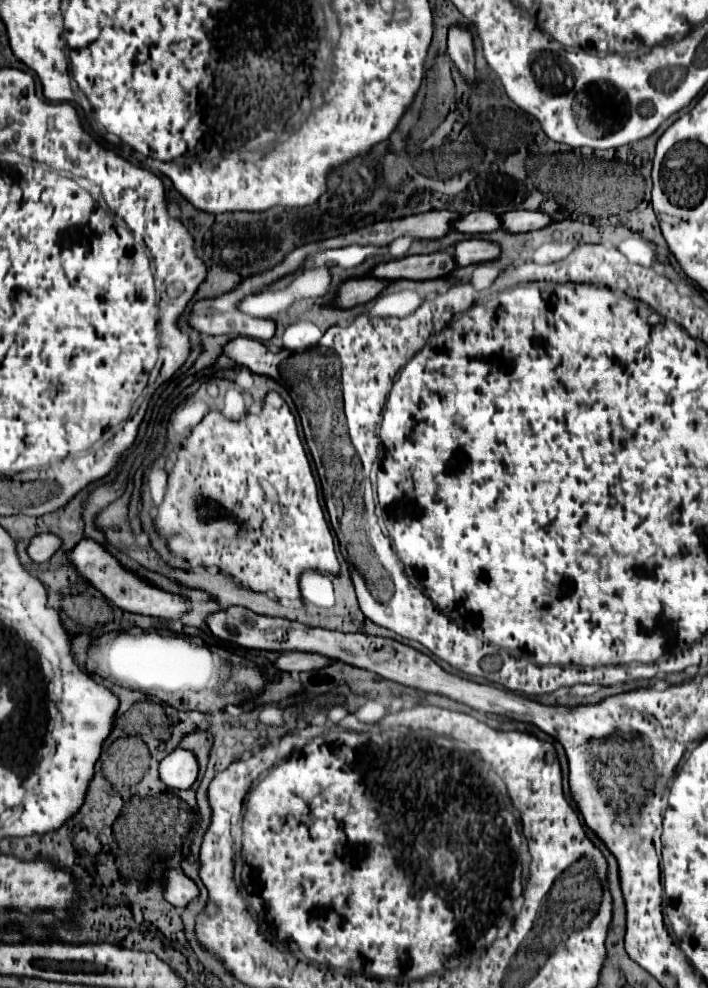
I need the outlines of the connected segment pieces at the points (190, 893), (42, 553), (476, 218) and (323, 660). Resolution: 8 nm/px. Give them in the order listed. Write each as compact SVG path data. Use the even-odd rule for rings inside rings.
M168 870L166 872L166 886L164 886L164 898L178 908L186 908L190 902L198 898L200 890L198 886L178 870Z
M40 534L30 540L28 554L34 562L48 562L62 546L62 540L56 534Z
M472 212L460 218L460 222L454 224L454 228L458 232L466 232L466 234L482 234L482 232L494 232L498 228L502 228L502 218L494 212Z
M284 652L278 658L278 668L284 672L306 672L306 670L322 670L336 660L320 656L320 654L300 654L300 652Z

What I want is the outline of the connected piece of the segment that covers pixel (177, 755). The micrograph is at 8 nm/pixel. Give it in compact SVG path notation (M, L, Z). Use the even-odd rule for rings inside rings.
M176 748L160 762L160 778L174 790L188 790L198 778L198 760L194 752Z

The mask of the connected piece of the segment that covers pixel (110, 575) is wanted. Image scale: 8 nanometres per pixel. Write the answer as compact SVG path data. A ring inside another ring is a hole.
M84 538L78 542L78 546L72 550L72 562L74 568L92 584L96 586L108 600L112 600L118 608L134 614L144 614L144 616L158 616L158 618L174 618L180 620L182 614L188 612L188 598L180 594L166 592L148 580L140 578L138 574L126 570L102 544L98 544L92 538Z

